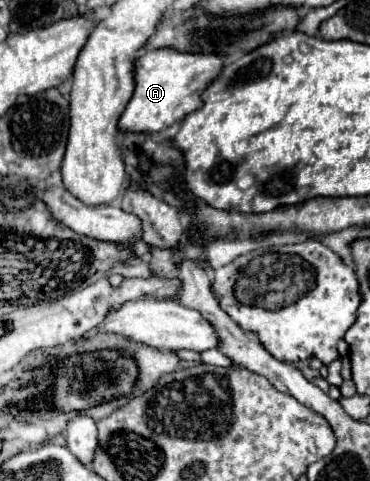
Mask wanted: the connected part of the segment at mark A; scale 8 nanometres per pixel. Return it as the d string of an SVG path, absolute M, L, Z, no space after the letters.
M172 49L146 51L134 65L134 95L118 119L120 133L154 133L162 131L188 113L202 107L200 93L220 73L222 61L218 55L190 55Z

